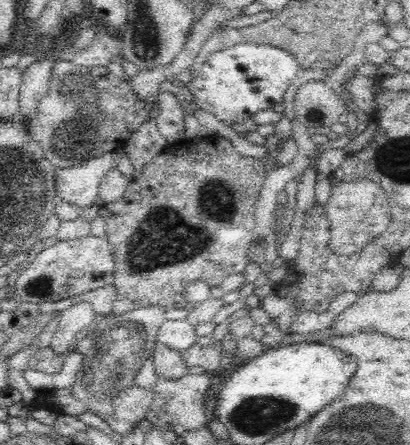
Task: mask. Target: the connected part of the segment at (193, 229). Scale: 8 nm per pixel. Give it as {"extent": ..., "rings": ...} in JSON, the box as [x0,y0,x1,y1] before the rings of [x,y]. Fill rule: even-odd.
{"extent":[98,135,285,316],"rings":[[[270,135],[264,142],[264,147],[267,149],[267,155],[260,159],[254,157],[244,157],[240,155],[234,147],[232,147],[229,139],[224,137],[207,137],[202,141],[185,141],[176,143],[170,146],[166,151],[163,151],[160,155],[154,157],[154,159],[147,163],[138,173],[135,178],[130,179],[130,185],[126,189],[121,199],[114,201],[110,204],[104,204],[98,208],[99,217],[105,221],[106,231],[105,237],[108,240],[109,248],[114,256],[114,281],[113,286],[117,291],[117,298],[112,308],[112,315],[119,316],[129,311],[150,307],[152,305],[159,305],[162,309],[169,311],[170,309],[185,309],[187,303],[184,299],[184,286],[193,281],[204,281],[208,283],[210,287],[216,287],[221,285],[222,281],[232,275],[233,273],[245,273],[246,266],[250,263],[248,259],[248,248],[250,242],[256,237],[255,234],[255,208],[256,201],[258,200],[264,178],[266,177],[267,171],[275,168],[277,163],[273,161],[273,157],[280,153],[282,144],[285,141],[278,140],[275,136]]]}

